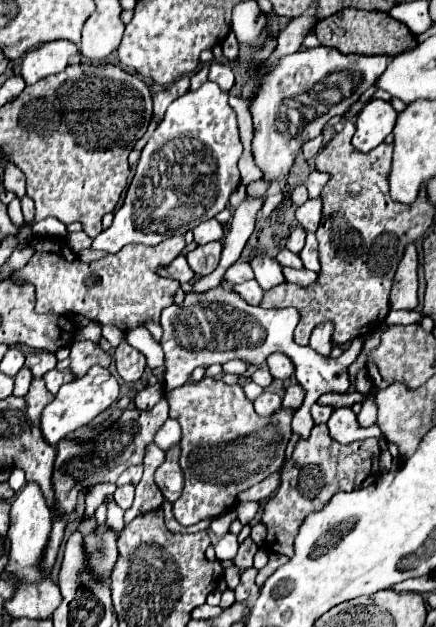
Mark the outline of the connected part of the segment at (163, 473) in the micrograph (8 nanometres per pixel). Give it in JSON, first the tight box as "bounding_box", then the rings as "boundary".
{"bounding_box":[154,445,184,503],"boundary":[[[178,445],[168,447],[164,463],[154,473],[154,481],[156,481],[163,498],[171,503],[180,497],[182,487],[184,487],[184,475],[180,473],[178,457],[180,457],[180,447]]]}

